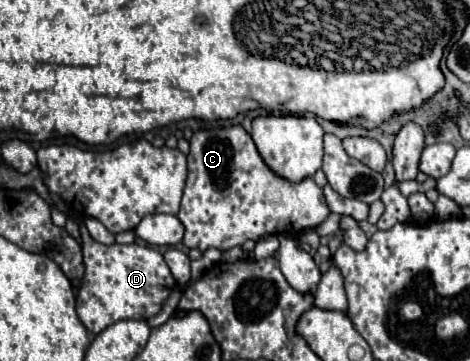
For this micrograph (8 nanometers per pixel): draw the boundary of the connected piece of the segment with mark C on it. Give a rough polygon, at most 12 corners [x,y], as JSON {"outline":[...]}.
{"outline":[[242,125],[190,139],[184,245],[228,251],[328,217]]}

